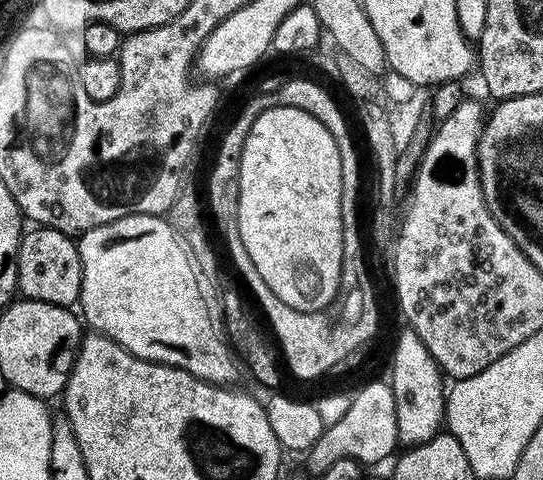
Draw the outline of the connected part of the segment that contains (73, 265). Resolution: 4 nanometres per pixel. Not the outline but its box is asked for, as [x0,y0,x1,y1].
[17,226,81,308]

